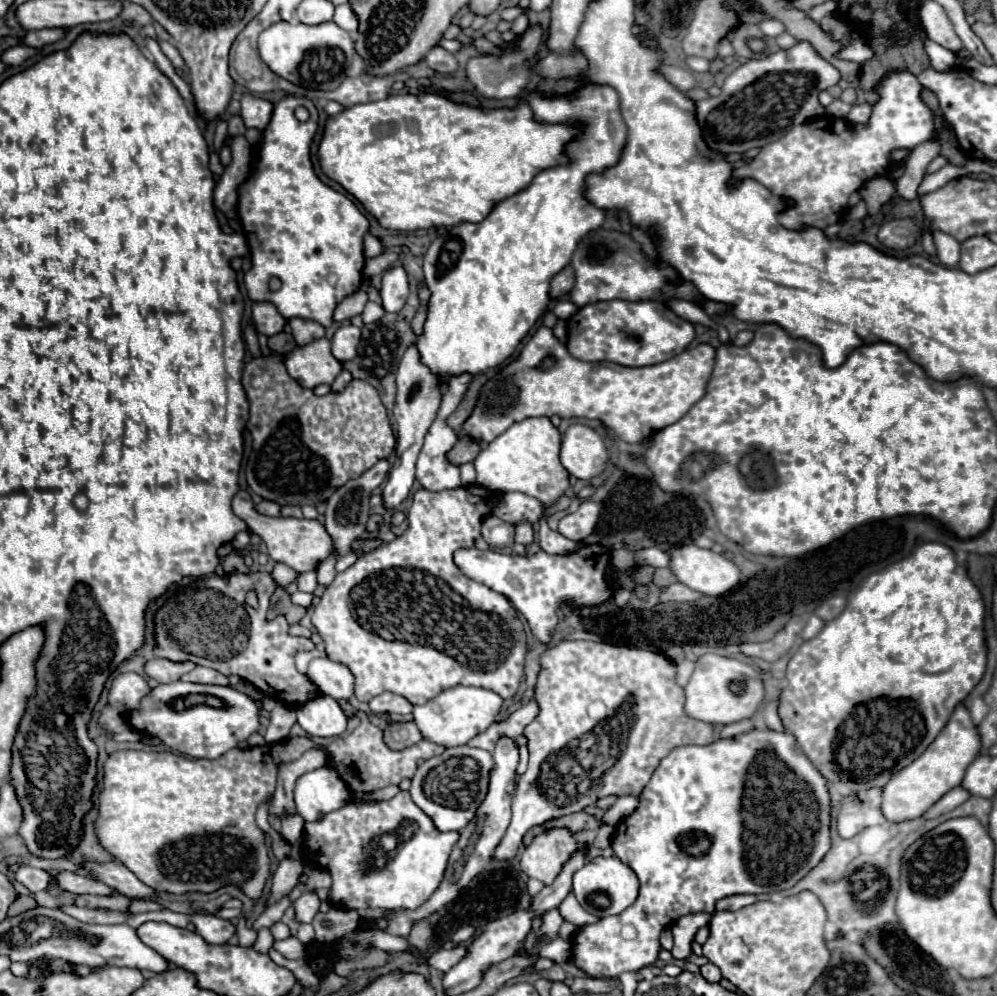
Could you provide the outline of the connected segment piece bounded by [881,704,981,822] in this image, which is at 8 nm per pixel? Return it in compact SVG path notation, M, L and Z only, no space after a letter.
M959 704L955 708L955 712L951 714L947 726L931 742L931 746L927 746L927 750L919 758L915 758L909 766L905 766L897 774L893 774L891 780L887 782L887 786L883 788L881 810L883 810L885 818L889 822L919 818L943 794L947 794L951 788L959 786L967 766L977 758L979 750L981 750L981 738L979 738L977 726L973 724L969 710L963 704Z

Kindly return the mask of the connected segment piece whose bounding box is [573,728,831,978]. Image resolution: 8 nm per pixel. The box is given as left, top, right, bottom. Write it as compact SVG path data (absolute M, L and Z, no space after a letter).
M769 728L765 730L751 730L747 734L735 736L735 738L721 738L715 744L707 746L679 746L673 748L655 768L651 780L639 794L639 806L631 816L627 816L619 826L615 826L615 834L611 840L611 848L615 856L627 864L639 878L639 896L637 900L625 908L617 916L607 916L601 918L595 924L587 924L579 928L579 932L573 938L573 964L581 970L585 970L593 978L615 978L623 972L637 972L643 966L649 966L657 960L661 944L659 944L659 934L667 926L671 926L677 918L693 912L715 912L715 902L733 896L733 894L769 894L777 890L787 890L795 886L811 868L819 864L819 860L829 852L831 840L829 840L829 792L827 792L827 780L817 772L817 768L809 762L809 758L797 748L795 738L789 732L773 732Z

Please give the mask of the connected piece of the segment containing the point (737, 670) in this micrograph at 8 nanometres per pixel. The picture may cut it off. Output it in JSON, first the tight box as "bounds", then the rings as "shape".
{"bounds":[685,654,763,724],"shape":[[[703,654],[695,662],[695,670],[685,686],[685,714],[709,724],[733,724],[751,718],[763,702],[761,672],[737,658],[719,654]]]}

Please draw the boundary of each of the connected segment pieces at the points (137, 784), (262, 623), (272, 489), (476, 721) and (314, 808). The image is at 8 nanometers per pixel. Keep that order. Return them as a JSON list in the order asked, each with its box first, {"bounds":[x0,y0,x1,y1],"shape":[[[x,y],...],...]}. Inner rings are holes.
[{"bounds":[95,738,315,898],"shape":[[[287,738],[285,742],[277,744],[265,744],[257,748],[247,748],[239,750],[233,748],[227,754],[215,758],[215,760],[195,760],[187,758],[181,754],[173,752],[139,752],[139,750],[119,750],[111,752],[109,758],[103,764],[103,788],[99,792],[99,816],[95,820],[95,834],[101,842],[101,846],[113,854],[117,862],[127,866],[143,884],[151,886],[155,892],[171,892],[171,894],[183,894],[183,892],[213,892],[225,884],[237,884],[245,890],[247,896],[257,898],[263,890],[265,880],[269,878],[269,846],[263,840],[263,832],[255,824],[255,812],[257,806],[275,790],[275,778],[277,778],[277,768],[283,762],[291,762],[299,758],[305,750],[315,746],[309,738]]]},{"bounds":[153,572,319,706],"shape":[[[229,572],[225,576],[213,574],[203,580],[193,580],[187,586],[177,586],[173,592],[169,592],[163,606],[153,616],[155,656],[167,658],[171,662],[191,660],[199,666],[219,670],[225,676],[237,674],[257,686],[263,694],[279,702],[291,706],[305,704],[319,692],[307,676],[297,672],[293,654],[301,650],[313,650],[315,644],[309,638],[289,636],[289,624],[285,618],[277,618],[271,622],[265,618],[273,592],[275,582],[269,574],[241,572]],[[249,590],[257,592],[257,610],[245,604],[245,594]]]},{"bounds":[241,356,395,504],"shape":[[[281,356],[255,358],[243,368],[241,384],[249,400],[249,422],[247,430],[253,436],[251,452],[245,462],[247,486],[261,498],[277,504],[317,504],[327,500],[335,488],[347,480],[357,478],[373,464],[389,458],[395,450],[395,436],[387,418],[387,410],[377,390],[363,380],[351,380],[351,384],[339,394],[315,396],[313,390],[299,386],[285,370]]]},{"bounds":[413,686,503,748],"shape":[[[455,686],[451,690],[441,692],[423,706],[413,706],[413,720],[419,726],[425,740],[449,748],[449,746],[467,744],[473,736],[485,732],[497,720],[501,706],[503,706],[503,698],[499,698],[499,694],[491,690],[473,688],[473,686]]]},{"bounds":[295,766,349,820],"shape":[[[321,766],[297,778],[295,782],[295,806],[303,820],[315,820],[323,814],[347,804],[349,792],[345,782],[331,766]]]}]

